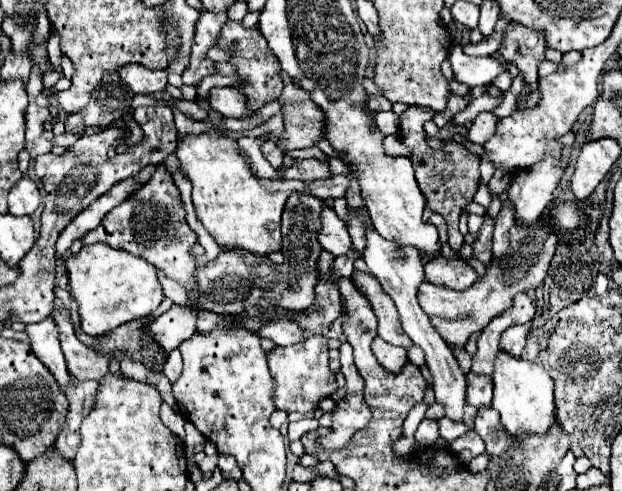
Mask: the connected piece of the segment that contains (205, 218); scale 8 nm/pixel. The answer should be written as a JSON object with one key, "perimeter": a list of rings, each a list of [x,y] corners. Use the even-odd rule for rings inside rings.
{"perimeter":[[[215,131],[179,137],[175,153],[181,161],[181,169],[193,183],[193,205],[197,219],[223,251],[243,249],[253,255],[281,251],[281,213],[291,193],[307,193],[325,201],[343,197],[347,189],[345,175],[335,175],[331,183],[261,179],[247,167],[245,159],[239,155],[239,147],[235,147],[235,141],[221,137]]]}

